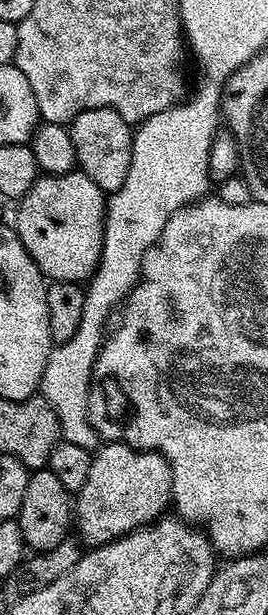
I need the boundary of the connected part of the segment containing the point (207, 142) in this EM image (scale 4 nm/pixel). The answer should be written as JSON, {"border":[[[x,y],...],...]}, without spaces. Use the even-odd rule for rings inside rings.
{"border":[[[209,82],[202,90],[197,90],[189,97],[172,106],[170,110],[159,112],[146,118],[133,132],[131,148],[131,168],[127,168],[127,180],[118,190],[108,195],[105,207],[105,235],[103,248],[97,270],[88,279],[83,304],[83,320],[79,320],[79,332],[71,336],[71,340],[54,345],[47,356],[47,368],[43,368],[43,376],[39,387],[40,397],[51,404],[55,416],[59,420],[61,438],[71,444],[79,444],[79,448],[92,451],[98,445],[96,428],[89,423],[89,386],[93,382],[93,365],[97,354],[101,351],[101,343],[107,337],[105,321],[109,313],[116,311],[128,298],[130,290],[137,285],[141,276],[141,261],[147,251],[159,240],[167,220],[179,209],[198,201],[210,193],[211,179],[209,176],[209,153],[213,143],[213,135],[219,129],[219,107],[221,94],[219,86]]]}

